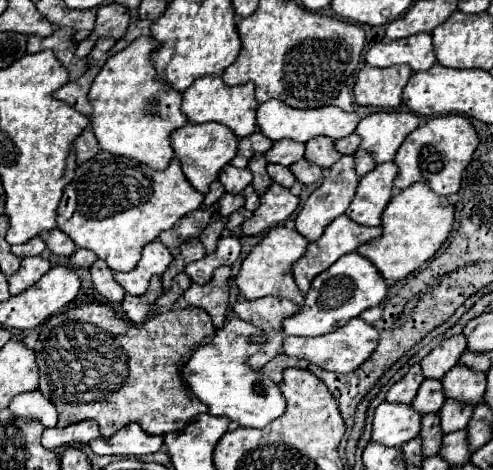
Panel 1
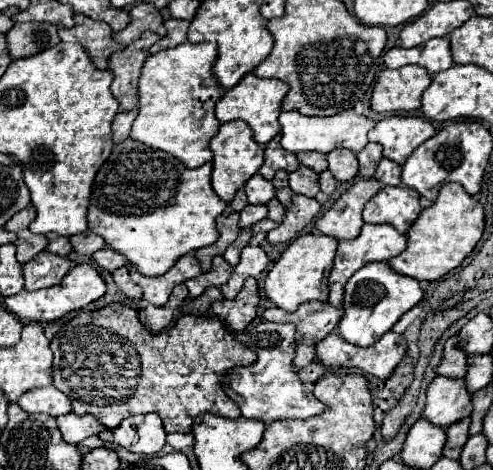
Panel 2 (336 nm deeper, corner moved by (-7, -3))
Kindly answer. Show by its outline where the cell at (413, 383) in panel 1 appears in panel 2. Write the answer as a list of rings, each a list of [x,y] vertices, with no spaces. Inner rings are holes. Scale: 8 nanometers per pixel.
[[[457,335],[449,337],[445,343],[445,357],[441,361],[441,365],[437,367],[437,375],[445,375],[445,377],[465,377],[467,373],[467,353],[459,347],[457,343]]]

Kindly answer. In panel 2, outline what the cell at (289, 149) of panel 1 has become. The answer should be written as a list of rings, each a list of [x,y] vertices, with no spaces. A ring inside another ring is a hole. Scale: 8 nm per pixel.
[[[297,153],[301,165],[313,169],[315,173],[323,173],[327,169],[327,157],[323,153]]]

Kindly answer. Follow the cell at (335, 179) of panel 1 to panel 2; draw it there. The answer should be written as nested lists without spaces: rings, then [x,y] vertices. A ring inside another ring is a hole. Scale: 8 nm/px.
[[[361,179],[353,187],[349,187],[329,211],[325,211],[319,221],[317,229],[323,235],[335,237],[335,239],[355,239],[361,233],[363,219],[361,211],[365,203],[379,193],[381,185],[377,179]]]

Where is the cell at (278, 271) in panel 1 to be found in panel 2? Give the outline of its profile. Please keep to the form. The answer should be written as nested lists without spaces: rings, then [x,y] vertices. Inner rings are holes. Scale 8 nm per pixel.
[[[301,235],[297,237],[287,251],[277,259],[277,263],[273,265],[273,269],[269,271],[267,279],[265,279],[265,293],[267,297],[281,309],[285,311],[295,311],[301,303],[307,301],[327,301],[329,297],[329,273],[333,267],[333,259],[335,259],[335,251],[337,251],[339,241],[335,241],[333,237],[325,237],[325,235]]]

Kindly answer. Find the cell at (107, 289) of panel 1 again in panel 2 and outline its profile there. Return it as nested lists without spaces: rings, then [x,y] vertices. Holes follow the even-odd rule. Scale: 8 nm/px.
[[[121,267],[121,269],[113,271],[113,279],[115,279],[117,287],[119,287],[127,297],[131,297],[131,299],[141,299],[141,295],[143,295],[143,293],[141,293],[141,287],[131,281],[131,277],[129,277],[129,267]]]

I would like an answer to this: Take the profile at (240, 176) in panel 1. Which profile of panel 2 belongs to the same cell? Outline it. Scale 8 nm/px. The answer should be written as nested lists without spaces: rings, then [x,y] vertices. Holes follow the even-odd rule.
[[[259,173],[253,175],[247,183],[245,183],[245,193],[247,193],[247,199],[249,203],[253,205],[265,205],[269,203],[273,197],[275,197],[275,187],[271,181],[267,181],[265,177],[261,177]]]

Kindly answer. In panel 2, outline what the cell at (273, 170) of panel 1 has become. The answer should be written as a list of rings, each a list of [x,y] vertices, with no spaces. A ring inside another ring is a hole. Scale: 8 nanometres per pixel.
[[[299,167],[289,175],[289,187],[293,189],[293,193],[315,197],[319,193],[319,175],[307,167]]]

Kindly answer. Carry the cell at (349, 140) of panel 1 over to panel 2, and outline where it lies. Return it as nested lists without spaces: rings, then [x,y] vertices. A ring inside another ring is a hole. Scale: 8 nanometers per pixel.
[[[369,143],[363,151],[357,153],[357,159],[359,159],[359,175],[369,179],[375,175],[375,169],[383,159],[383,149],[379,147],[379,143]]]

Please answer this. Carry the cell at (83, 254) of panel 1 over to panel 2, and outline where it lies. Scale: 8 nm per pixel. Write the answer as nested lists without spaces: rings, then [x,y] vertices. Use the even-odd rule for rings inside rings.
[[[109,247],[97,251],[97,253],[93,255],[93,259],[97,261],[99,267],[103,267],[103,269],[107,269],[107,271],[111,271],[111,273],[113,273],[115,269],[127,265],[127,257],[121,255],[121,253],[117,253],[117,251],[113,251],[113,249],[109,249]]]

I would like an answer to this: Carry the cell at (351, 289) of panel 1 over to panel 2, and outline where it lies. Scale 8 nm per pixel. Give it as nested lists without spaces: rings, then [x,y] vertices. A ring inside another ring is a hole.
[[[387,263],[365,265],[349,279],[345,287],[345,315],[337,327],[337,333],[353,345],[371,347],[371,343],[377,343],[383,333],[391,331],[393,325],[401,319],[401,315],[415,307],[421,301],[421,297],[423,289],[419,287],[419,281],[415,281],[413,277],[403,277],[395,273]]]

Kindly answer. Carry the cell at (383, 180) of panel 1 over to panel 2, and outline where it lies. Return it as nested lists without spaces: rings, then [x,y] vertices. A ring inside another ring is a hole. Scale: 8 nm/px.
[[[383,187],[363,209],[365,223],[389,223],[399,233],[417,221],[421,213],[421,197],[409,187]]]

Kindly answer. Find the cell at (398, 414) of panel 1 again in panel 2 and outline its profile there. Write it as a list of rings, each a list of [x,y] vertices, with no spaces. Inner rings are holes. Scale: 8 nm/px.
[[[437,375],[427,391],[427,407],[423,417],[439,427],[449,427],[463,417],[469,417],[471,393],[467,391],[465,379],[451,379]]]

